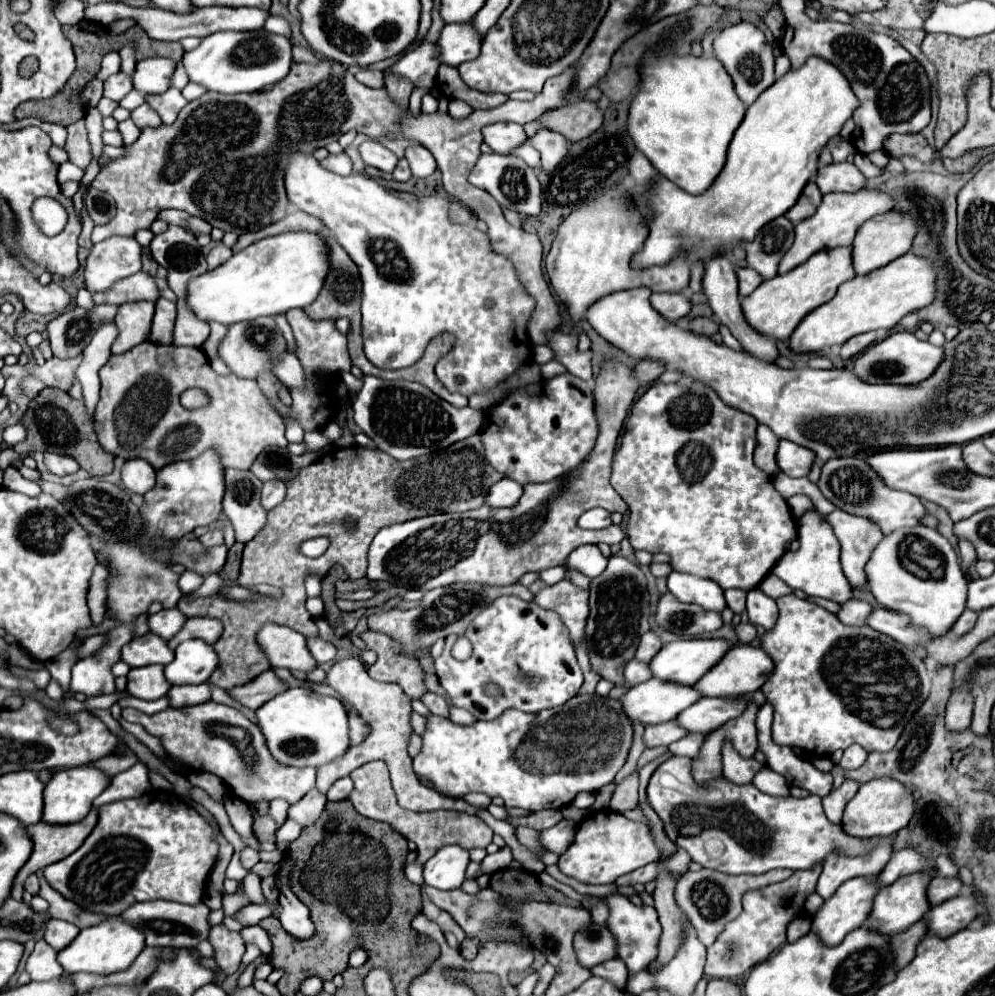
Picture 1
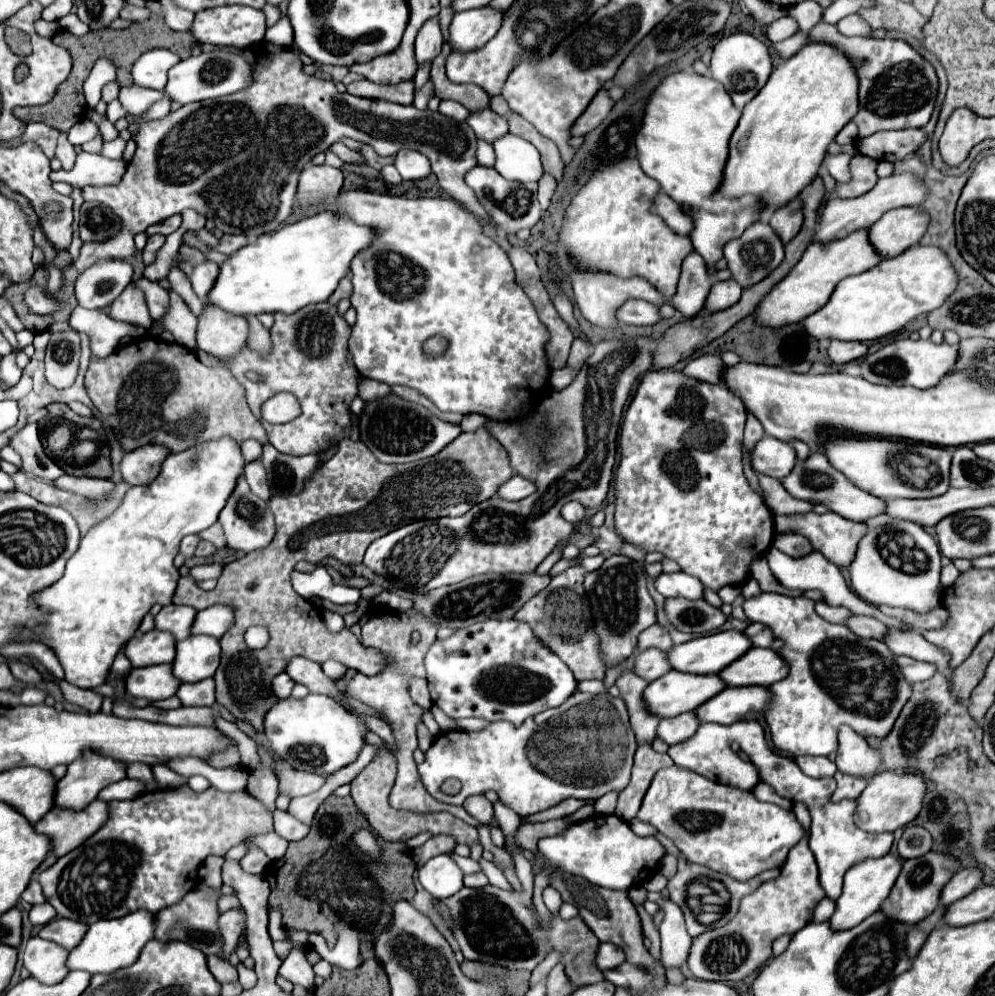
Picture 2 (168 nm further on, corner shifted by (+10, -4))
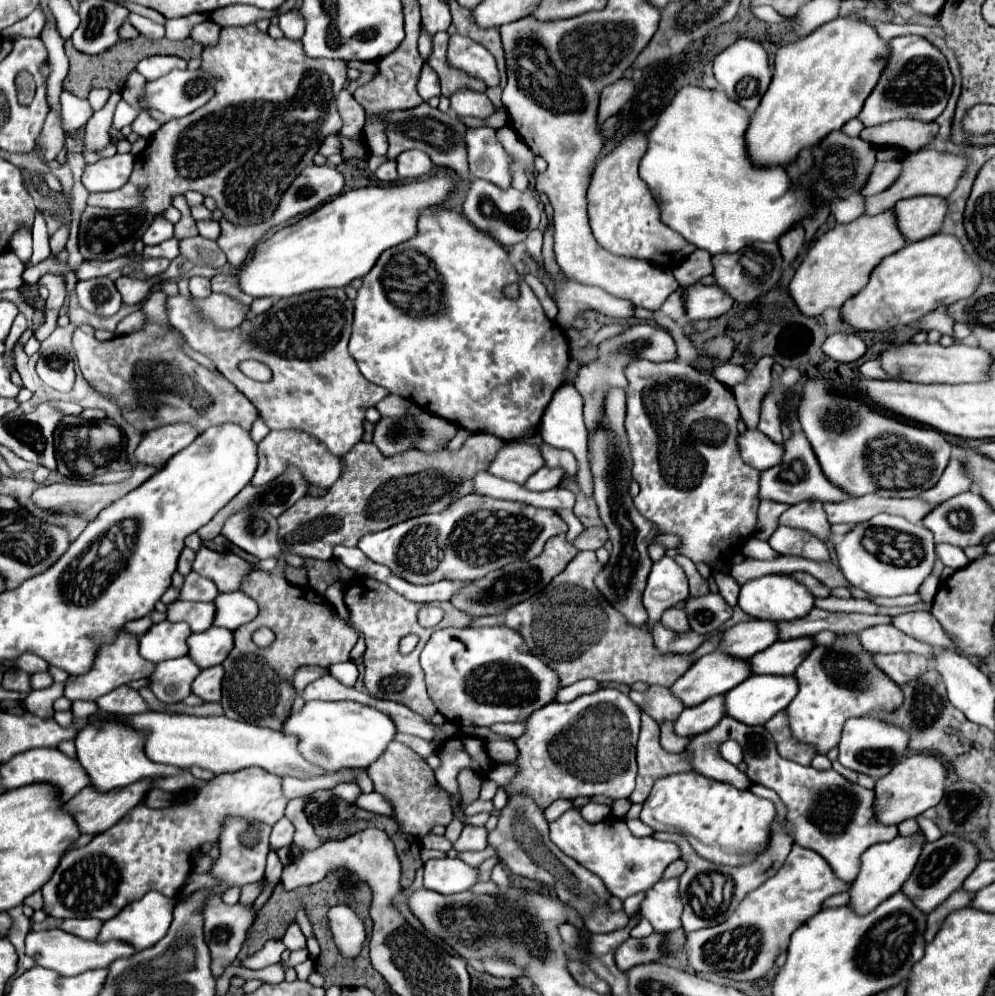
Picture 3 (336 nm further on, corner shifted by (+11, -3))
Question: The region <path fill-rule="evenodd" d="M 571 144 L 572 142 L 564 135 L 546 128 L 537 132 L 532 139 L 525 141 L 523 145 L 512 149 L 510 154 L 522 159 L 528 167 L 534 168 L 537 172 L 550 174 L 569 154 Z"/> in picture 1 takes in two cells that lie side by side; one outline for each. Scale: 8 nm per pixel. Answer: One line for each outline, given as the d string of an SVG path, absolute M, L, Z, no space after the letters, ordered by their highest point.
M548 128L537 132L530 139L531 145L537 148L541 154L541 173L550 174L554 168L561 163L562 159L569 154L572 144L564 135L548 130Z
M527 140L523 145L519 145L519 147L512 149L510 154L517 156L518 159L522 159L528 167L534 168L537 172L541 171L541 154L537 148L531 145L530 140Z

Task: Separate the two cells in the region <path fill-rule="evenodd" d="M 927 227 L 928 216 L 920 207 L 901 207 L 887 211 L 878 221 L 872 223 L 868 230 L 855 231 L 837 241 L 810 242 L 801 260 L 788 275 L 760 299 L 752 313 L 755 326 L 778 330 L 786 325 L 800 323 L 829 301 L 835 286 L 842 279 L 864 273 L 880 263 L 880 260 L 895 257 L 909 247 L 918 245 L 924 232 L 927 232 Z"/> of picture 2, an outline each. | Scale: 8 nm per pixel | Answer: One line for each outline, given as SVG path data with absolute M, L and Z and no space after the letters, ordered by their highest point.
M920 207L891 209L868 227L868 239L880 260L889 259L918 245L927 227L928 216Z
M868 230L855 231L848 237L837 241L810 242L801 260L789 271L788 275L760 299L752 313L753 322L755 326L772 330L800 323L829 301L835 286L842 279L864 273L878 263L880 263L880 258L869 243Z

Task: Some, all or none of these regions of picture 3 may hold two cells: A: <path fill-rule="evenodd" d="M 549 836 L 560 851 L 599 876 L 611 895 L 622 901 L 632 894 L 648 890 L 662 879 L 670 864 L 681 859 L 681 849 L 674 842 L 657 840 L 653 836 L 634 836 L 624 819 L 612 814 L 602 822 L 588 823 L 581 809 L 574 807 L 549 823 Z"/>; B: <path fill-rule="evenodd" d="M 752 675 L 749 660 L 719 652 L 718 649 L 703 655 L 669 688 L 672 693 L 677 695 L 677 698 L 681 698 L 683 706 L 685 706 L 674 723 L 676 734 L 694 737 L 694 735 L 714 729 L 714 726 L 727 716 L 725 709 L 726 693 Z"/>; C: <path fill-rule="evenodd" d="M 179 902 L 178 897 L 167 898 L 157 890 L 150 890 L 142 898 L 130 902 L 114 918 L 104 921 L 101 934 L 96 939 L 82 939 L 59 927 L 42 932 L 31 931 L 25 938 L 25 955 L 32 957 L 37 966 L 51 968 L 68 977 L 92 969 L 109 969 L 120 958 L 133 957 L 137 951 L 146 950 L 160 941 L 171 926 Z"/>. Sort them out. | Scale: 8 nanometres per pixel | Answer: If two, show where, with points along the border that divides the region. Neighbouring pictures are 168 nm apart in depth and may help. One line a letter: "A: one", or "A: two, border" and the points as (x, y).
A: one
B: two, border (724, 695), (712, 695), (696, 705), (685, 707)
C: two, border (94, 939), (106, 941), (119, 938), (122, 941), (130, 942), (137, 950)

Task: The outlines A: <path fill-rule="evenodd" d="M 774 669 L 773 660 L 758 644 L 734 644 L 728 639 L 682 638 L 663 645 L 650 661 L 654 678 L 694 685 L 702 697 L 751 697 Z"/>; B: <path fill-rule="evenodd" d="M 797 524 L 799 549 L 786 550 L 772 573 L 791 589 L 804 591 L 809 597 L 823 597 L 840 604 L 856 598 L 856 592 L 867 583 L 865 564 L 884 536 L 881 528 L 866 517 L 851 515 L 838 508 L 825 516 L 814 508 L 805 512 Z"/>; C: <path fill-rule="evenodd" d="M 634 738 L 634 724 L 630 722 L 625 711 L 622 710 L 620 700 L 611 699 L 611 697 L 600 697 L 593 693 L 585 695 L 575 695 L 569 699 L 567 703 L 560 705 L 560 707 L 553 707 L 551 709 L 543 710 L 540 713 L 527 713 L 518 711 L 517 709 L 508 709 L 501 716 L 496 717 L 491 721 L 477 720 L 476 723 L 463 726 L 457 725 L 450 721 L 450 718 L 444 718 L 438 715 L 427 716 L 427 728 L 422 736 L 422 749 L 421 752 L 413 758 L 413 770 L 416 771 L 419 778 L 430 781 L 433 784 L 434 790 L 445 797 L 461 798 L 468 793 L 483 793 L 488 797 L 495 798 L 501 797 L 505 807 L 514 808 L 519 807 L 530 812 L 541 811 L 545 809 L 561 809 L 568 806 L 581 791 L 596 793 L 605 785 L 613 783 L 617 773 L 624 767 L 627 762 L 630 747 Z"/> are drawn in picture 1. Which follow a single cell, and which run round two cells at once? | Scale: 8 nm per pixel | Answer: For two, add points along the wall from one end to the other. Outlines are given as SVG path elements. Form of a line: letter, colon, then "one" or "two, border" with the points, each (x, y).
A: two, border (734, 644), (720, 661), (694, 686)
B: two, border (823, 516), (822, 518), (830, 526), (838, 542), (839, 562), (844, 577), (855, 592)
C: one

